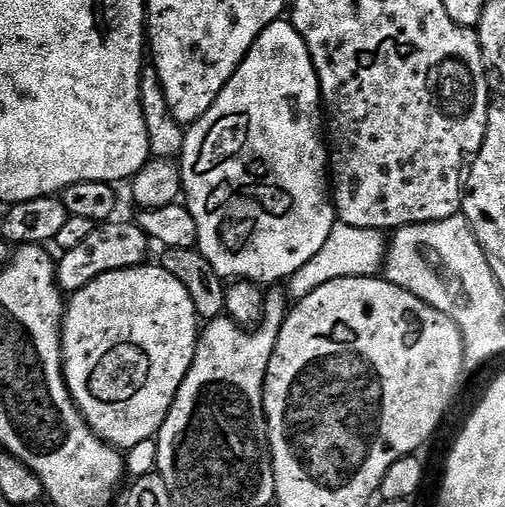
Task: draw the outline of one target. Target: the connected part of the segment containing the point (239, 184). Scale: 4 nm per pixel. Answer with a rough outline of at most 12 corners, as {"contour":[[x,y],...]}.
{"contour":[[289,19],[186,128],[197,249],[281,285],[336,223]]}

